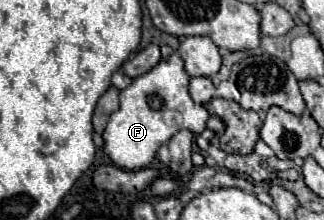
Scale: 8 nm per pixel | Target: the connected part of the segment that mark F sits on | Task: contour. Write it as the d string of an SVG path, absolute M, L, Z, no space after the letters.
M173 53L171 57L161 59L155 69L135 77L133 83L121 91L121 107L111 113L103 131L105 153L115 165L131 171L149 167L157 149L167 143L179 129L189 129L195 135L205 129L209 113L205 107L193 103L187 91L189 79L191 77L185 71L183 59Z

